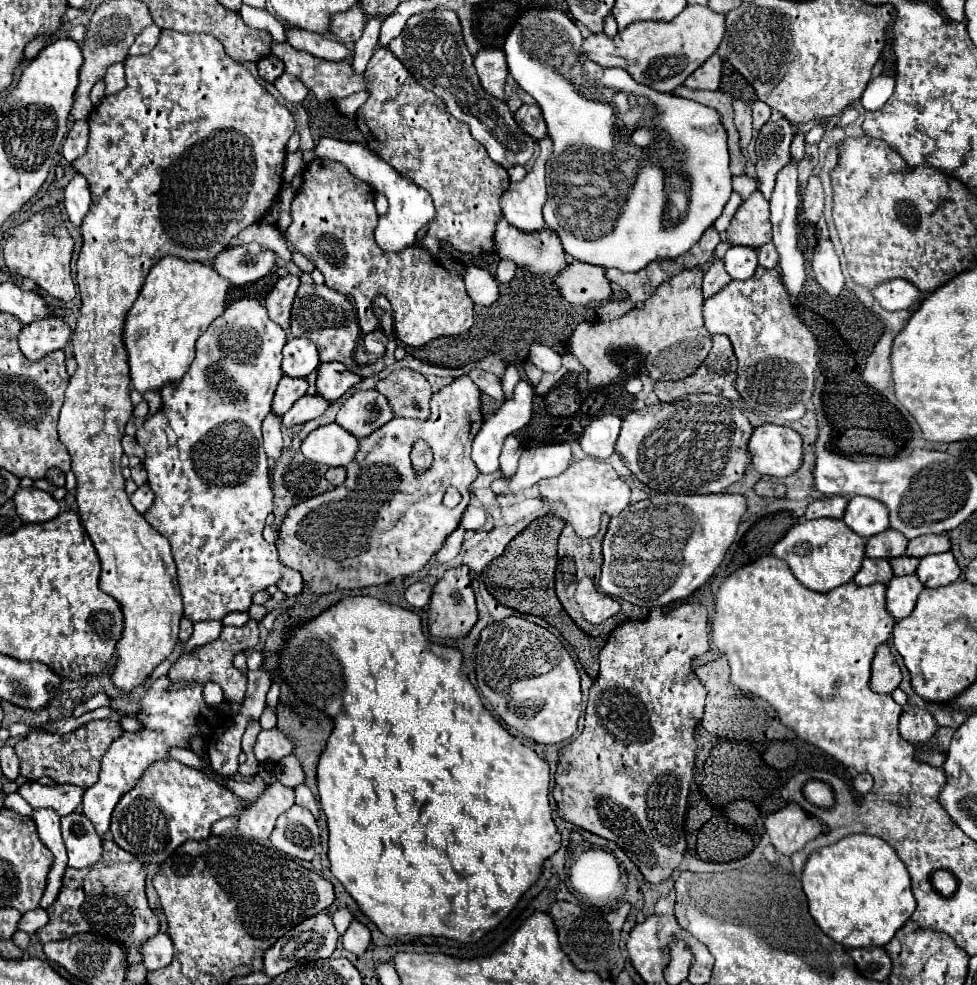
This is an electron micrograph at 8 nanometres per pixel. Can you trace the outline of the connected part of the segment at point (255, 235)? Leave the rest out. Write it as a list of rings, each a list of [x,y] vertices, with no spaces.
[[[264,219],[258,221],[256,225],[250,225],[250,227],[242,229],[238,233],[238,241],[240,243],[262,243],[262,245],[274,249],[282,261],[286,261],[286,263],[292,261],[292,253],[288,251],[288,247],[280,245],[280,233],[276,231],[274,225],[270,225]]]

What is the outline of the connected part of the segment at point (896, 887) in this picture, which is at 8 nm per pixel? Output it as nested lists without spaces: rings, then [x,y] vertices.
[[[852,833],[834,845],[810,853],[802,871],[802,889],[818,927],[844,947],[882,947],[916,909],[910,875],[886,841]]]

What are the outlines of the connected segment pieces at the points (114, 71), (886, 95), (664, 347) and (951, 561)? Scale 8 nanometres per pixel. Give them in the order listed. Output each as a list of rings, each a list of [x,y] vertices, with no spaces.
[[[122,63],[112,65],[112,67],[106,71],[104,83],[106,83],[106,95],[112,95],[112,93],[118,93],[120,89],[124,89],[124,85],[126,85],[124,65],[122,65]]]
[[[882,73],[880,77],[876,77],[868,83],[868,87],[862,95],[862,105],[868,111],[876,111],[890,99],[892,93],[894,93],[894,79],[890,75]]]
[[[684,269],[676,277],[664,281],[652,297],[644,301],[640,315],[634,315],[632,309],[616,321],[580,323],[568,341],[568,353],[588,371],[588,385],[604,387],[612,383],[612,369],[622,375],[622,367],[614,361],[614,353],[634,349],[646,357],[646,371],[654,381],[692,375],[712,347],[710,333],[702,321],[702,275],[702,269]]]
[[[946,551],[942,555],[922,557],[916,575],[926,587],[942,587],[942,585],[950,585],[960,577],[960,567],[954,555]]]

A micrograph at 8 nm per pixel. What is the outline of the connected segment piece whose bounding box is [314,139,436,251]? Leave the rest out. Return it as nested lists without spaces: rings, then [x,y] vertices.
[[[320,139],[318,147],[314,151],[316,151],[316,157],[332,159],[332,161],[346,165],[354,177],[364,179],[368,185],[372,185],[376,191],[382,191],[388,197],[388,213],[384,213],[378,219],[378,225],[374,229],[374,239],[376,239],[376,245],[380,249],[402,251],[402,249],[410,247],[416,241],[416,231],[420,227],[426,227],[434,219],[436,213],[434,213],[434,205],[432,205],[430,195],[424,193],[424,189],[420,189],[418,185],[414,185],[408,177],[396,173],[386,161],[382,161],[366,145],[342,143],[342,141],[334,141],[334,139]]]

